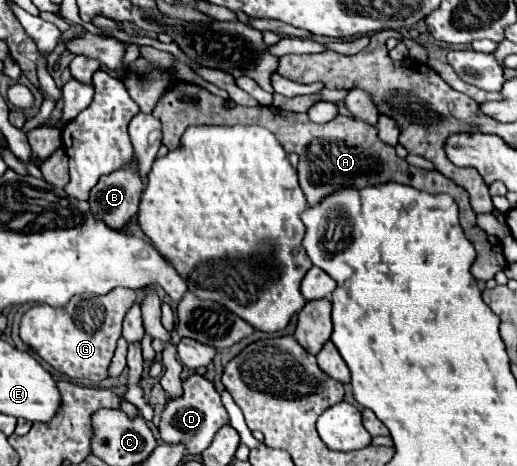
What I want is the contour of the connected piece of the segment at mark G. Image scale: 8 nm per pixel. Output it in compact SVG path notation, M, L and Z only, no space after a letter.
M114 288L106 296L74 296L64 306L64 310L56 310L48 304L36 304L22 316L20 338L58 372L78 380L86 378L92 382L100 382L108 376L106 372L114 356L116 342L122 336L122 320L134 302L134 290Z

